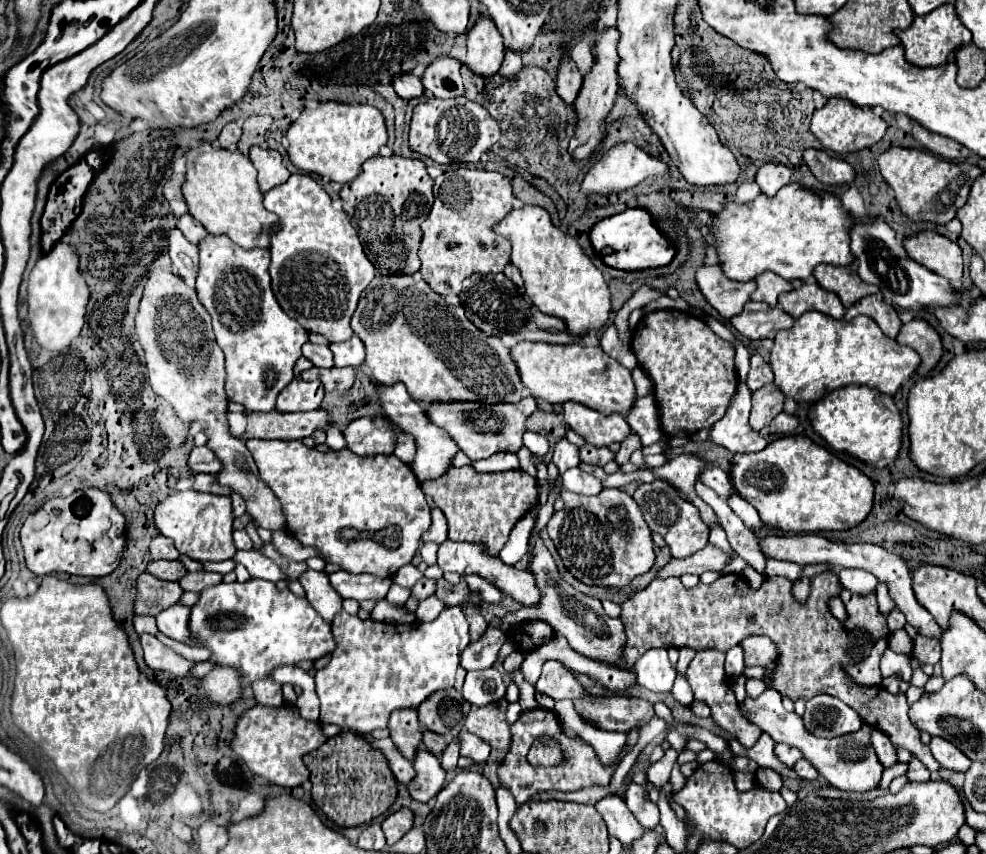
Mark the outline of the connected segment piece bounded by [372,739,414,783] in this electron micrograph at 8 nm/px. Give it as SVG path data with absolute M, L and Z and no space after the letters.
M390 739L372 741L372 747L380 749L384 753L384 757L388 759L388 765L390 765L390 769L392 769L398 783L408 783L414 777L412 763L400 755L400 751L394 747L394 743Z

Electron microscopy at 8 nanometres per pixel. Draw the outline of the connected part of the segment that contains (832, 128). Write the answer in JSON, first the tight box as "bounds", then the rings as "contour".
{"bounds":[812,97,886,153],"contour":[[[832,97],[822,109],[816,109],[812,115],[812,133],[820,139],[820,143],[834,151],[834,153],[850,153],[850,151],[860,151],[864,147],[874,145],[880,141],[886,133],[886,123],[882,117],[876,117],[872,109],[868,107],[858,107],[848,99]]]}

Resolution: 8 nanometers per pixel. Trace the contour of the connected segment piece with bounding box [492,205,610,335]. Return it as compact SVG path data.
M524 205L514 209L504 219L500 219L492 231L512 241L512 263L524 277L526 295L542 313L564 319L568 333L578 335L598 329L608 321L610 291L604 275L600 269L596 269L592 259L572 235L552 225L544 207Z

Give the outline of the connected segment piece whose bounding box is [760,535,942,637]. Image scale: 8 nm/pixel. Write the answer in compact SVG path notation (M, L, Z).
M792 535L792 537L766 537L766 539L760 541L760 547L762 547L762 553L766 557L792 561L792 563L798 563L798 565L828 563L828 565L834 565L834 567L870 571L878 579L878 583L884 583L888 587L888 593L890 593L892 601L906 615L906 621L912 627L918 629L918 633L934 635L934 637L940 637L940 633L942 633L942 629L936 625L936 621L932 621L932 615L916 601L916 597L912 593L912 579L910 579L910 571L908 571L906 561L900 555L894 555L894 553L886 551L884 547L880 547L880 545L846 545L846 543L828 541L822 535Z

